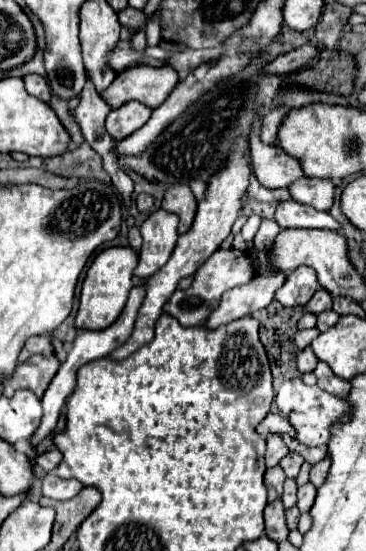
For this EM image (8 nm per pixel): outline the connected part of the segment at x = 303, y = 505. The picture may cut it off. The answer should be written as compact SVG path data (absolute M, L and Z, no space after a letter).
M306 483L302 487L298 487L298 509L300 513L308 513L312 503L316 497L316 487L312 483Z

